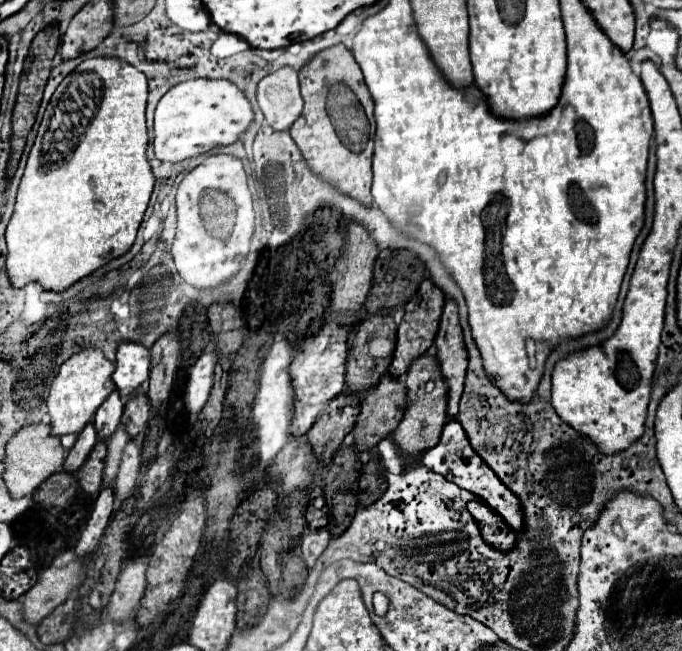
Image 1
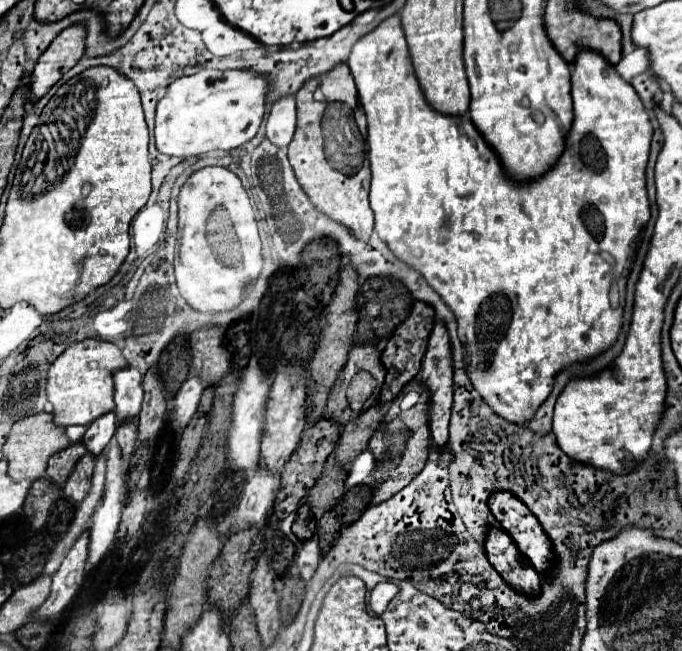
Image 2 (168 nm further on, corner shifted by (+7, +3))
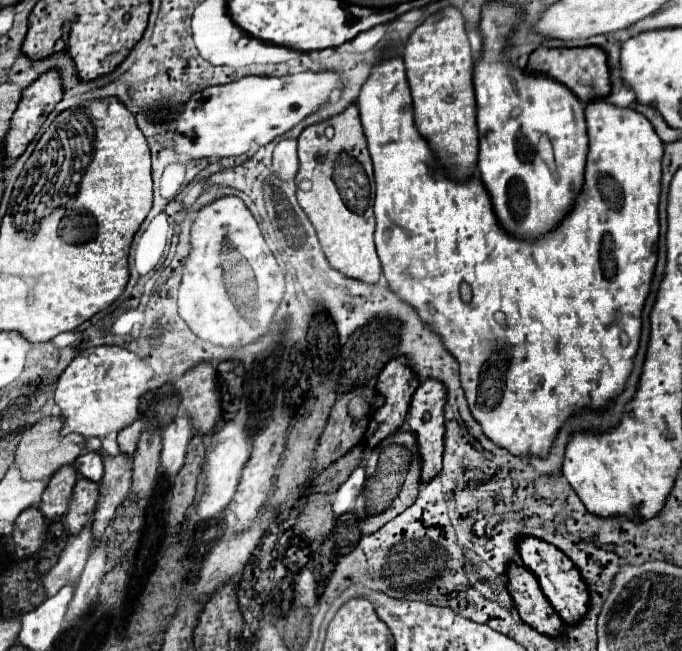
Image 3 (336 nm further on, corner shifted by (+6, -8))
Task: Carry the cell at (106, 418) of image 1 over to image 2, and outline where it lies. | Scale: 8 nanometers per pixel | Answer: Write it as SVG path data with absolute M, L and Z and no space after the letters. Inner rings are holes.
M109 412L107 416L101 416L99 420L95 420L95 424L91 424L83 436L83 444L87 448L87 452L91 452L93 456L99 456L103 452L103 448L109 444L109 440L113 438L117 428L117 420L115 414Z

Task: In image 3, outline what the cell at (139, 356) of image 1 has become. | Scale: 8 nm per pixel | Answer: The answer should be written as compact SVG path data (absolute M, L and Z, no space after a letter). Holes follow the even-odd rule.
M134 421L130 427L124 427L124 429L118 433L120 451L126 453L126 455L132 455L132 453L136 451L140 433L142 433L142 421Z

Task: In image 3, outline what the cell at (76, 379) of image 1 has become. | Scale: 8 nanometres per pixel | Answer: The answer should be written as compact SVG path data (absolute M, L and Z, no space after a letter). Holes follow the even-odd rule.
M100 345L82 351L56 381L54 401L62 411L62 435L80 433L84 437L106 437L118 433L138 419L140 397L148 391L152 369L134 353L116 345Z

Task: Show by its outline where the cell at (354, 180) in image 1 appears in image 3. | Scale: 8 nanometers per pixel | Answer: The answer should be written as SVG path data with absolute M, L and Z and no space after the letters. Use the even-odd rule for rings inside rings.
M354 103L348 105L342 113L330 117L330 125L336 131L332 139L328 139L324 135L324 123L308 125L298 137L300 171L296 173L296 179L294 179L298 203L304 209L304 213L308 215L308 219L312 221L330 265L348 277L354 277L354 279L360 279L366 283L376 283L382 269L380 269L380 259L378 259L376 247L374 247L372 209L366 207L364 213L356 213L356 211L348 209L332 181L332 165L340 151L348 151L350 155L354 155L366 167L366 173L372 179L372 161L370 161L370 153L366 147L366 137L362 131L358 107Z

